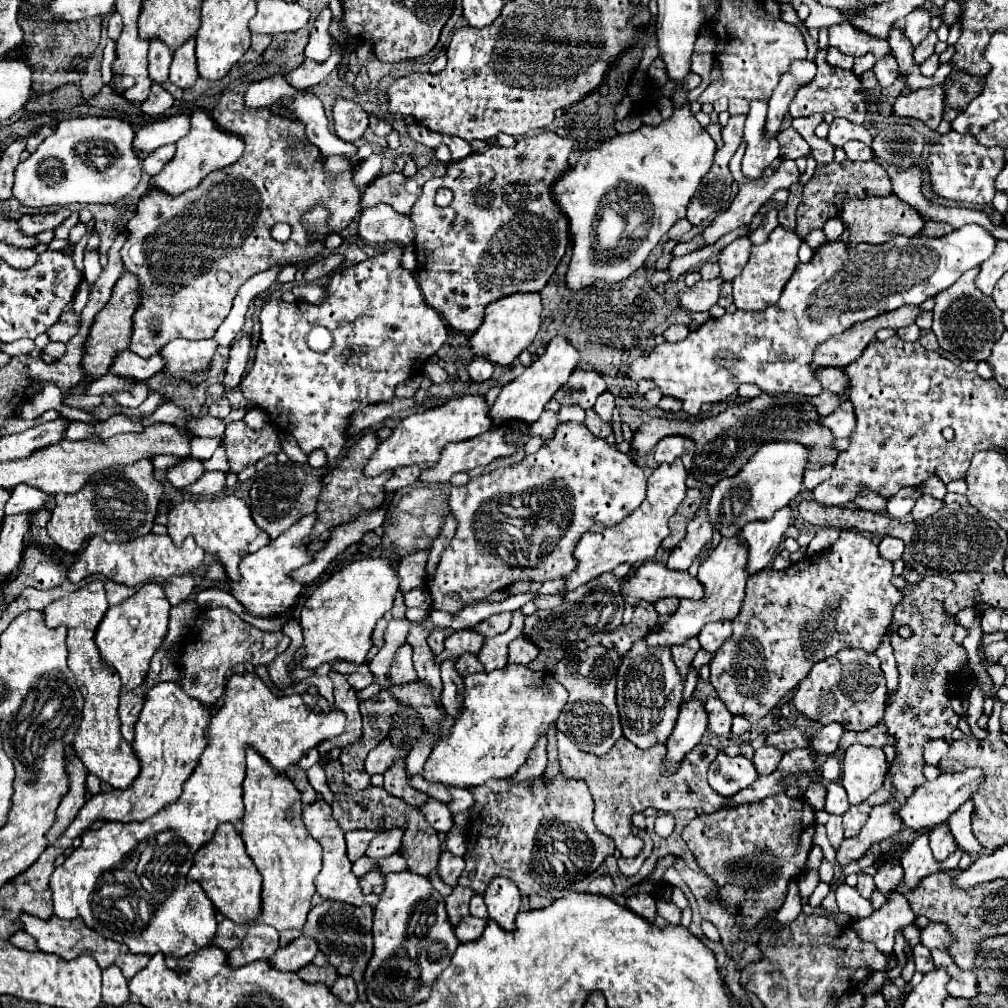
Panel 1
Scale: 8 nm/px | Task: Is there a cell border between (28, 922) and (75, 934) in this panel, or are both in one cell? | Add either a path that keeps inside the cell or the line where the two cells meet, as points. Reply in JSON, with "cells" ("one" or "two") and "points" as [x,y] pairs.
{"cells":"one","points":[[50,941],[61,939]]}

